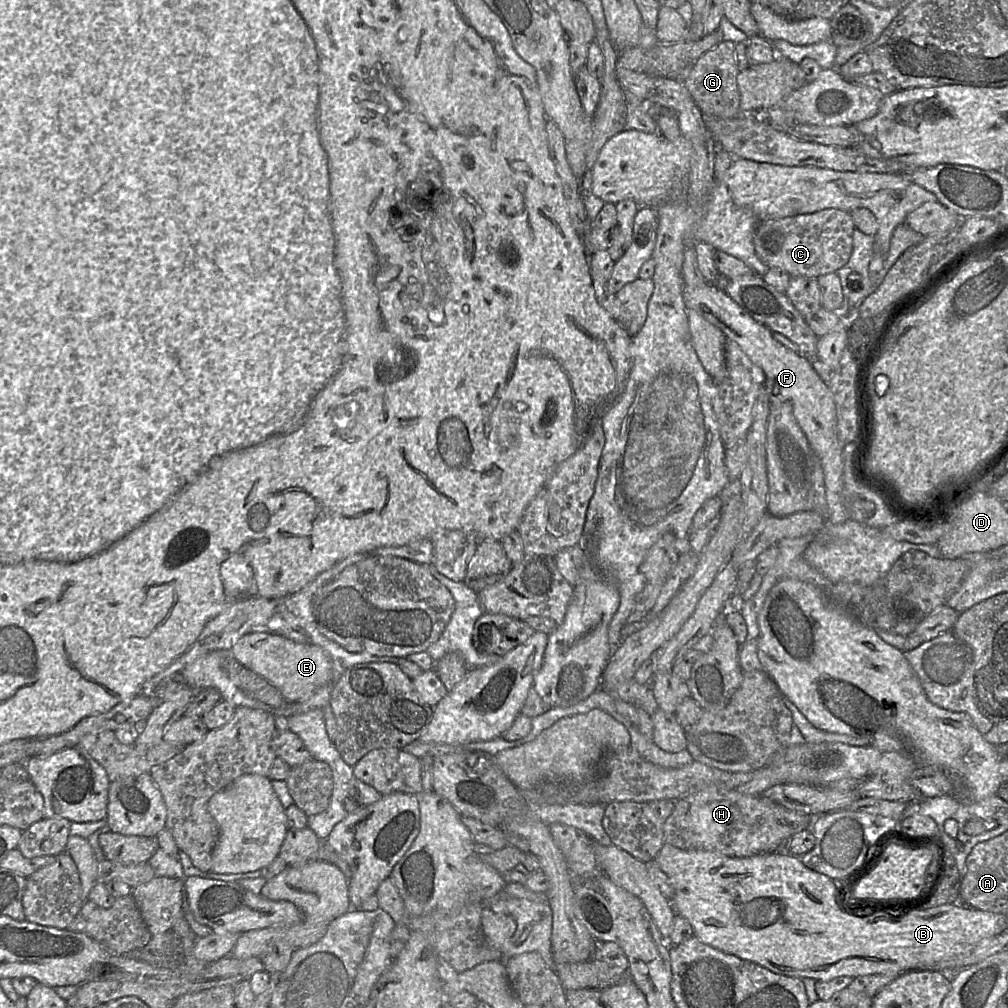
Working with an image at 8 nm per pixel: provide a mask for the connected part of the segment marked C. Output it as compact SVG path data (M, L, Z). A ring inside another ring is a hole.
M824 209L785 218L770 218L759 223L754 234L758 257L769 267L786 271L791 277L818 278L844 267L853 249L855 224L848 212Z

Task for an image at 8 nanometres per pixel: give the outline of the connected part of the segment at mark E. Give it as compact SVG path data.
M249 633L231 649L234 658L272 684L288 702L303 702L332 680L332 662L320 646L300 644L273 633Z

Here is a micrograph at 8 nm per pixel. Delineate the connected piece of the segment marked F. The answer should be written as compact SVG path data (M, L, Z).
M684 283L683 298L687 310L695 310L718 327L728 340L736 342L765 375L765 388L770 405L788 402L793 415L804 432L812 451L821 460L826 490L825 520L840 524L849 519L843 503L843 447L837 435L837 416L833 394L828 383L816 373L810 360L776 341L770 329L757 322L723 289L706 283L692 287Z

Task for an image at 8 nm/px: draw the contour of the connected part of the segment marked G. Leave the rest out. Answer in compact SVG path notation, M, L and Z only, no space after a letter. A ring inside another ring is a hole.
M722 41L705 52L687 70L683 83L695 104L705 117L733 118L740 112L740 94L737 86L739 69L733 41Z

